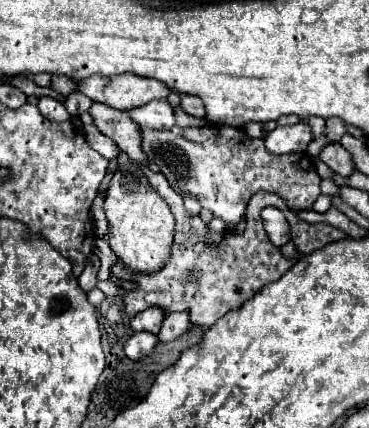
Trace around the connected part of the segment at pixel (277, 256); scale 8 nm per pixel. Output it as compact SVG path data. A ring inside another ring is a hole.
M135 163L147 177L149 185L167 201L171 207L171 213L175 215L177 227L175 227L175 241L173 241L173 251L169 263L163 267L163 271L157 271L155 275L139 275L131 273L125 269L123 279L135 279L139 283L139 289L125 293L123 303L125 303L125 313L129 317L135 317L137 313L145 311L147 307L163 307L167 313L173 311L191 311L191 323L197 323L201 327L211 327L217 323L227 311L241 307L247 299L255 295L263 285L279 279L293 263L295 259L285 259L279 249L269 241L263 221L261 221L261 211L267 205L279 207L281 213L287 217L293 241L299 249L299 255L311 253L315 249L325 247L327 243L339 241L345 237L339 229L325 225L325 223L307 223L291 213L291 209L279 199L279 195L271 193L255 193L253 195L253 205L247 209L247 221L245 221L245 231L241 235L233 233L209 233L207 225L199 219L199 215L189 215L183 207L183 197L177 195L171 185L167 183L163 173L153 173L149 167L143 163Z

